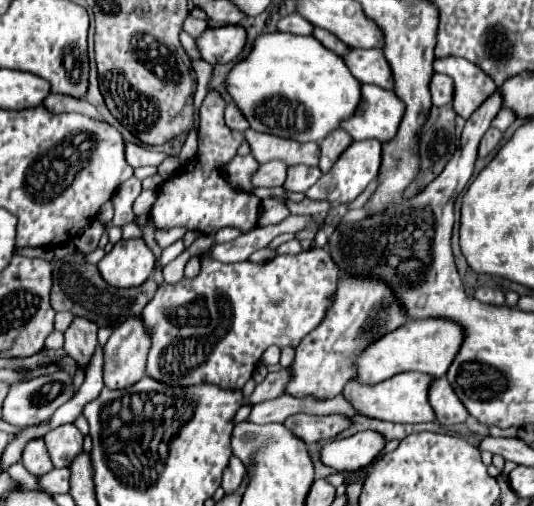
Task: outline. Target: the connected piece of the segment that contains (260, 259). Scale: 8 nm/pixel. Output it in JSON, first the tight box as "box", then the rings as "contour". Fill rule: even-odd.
{"box":[249,248,275,263],"contour":[[[262,248],[252,253],[249,260],[255,263],[265,263],[275,258],[275,256],[275,249]]]}

